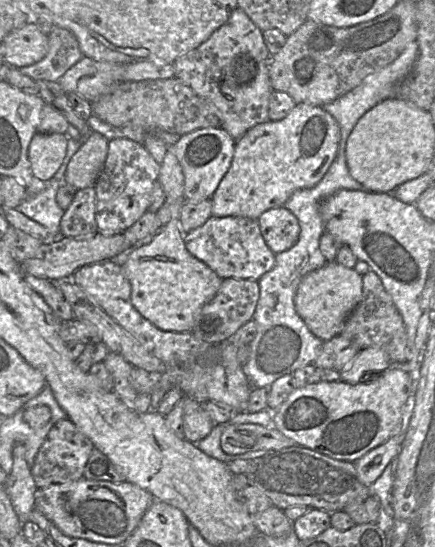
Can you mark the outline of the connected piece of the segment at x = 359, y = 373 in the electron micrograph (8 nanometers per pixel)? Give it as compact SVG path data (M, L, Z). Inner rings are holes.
M369 347L360 350L352 362L340 372L340 380L358 384L392 367L388 354L381 348Z

